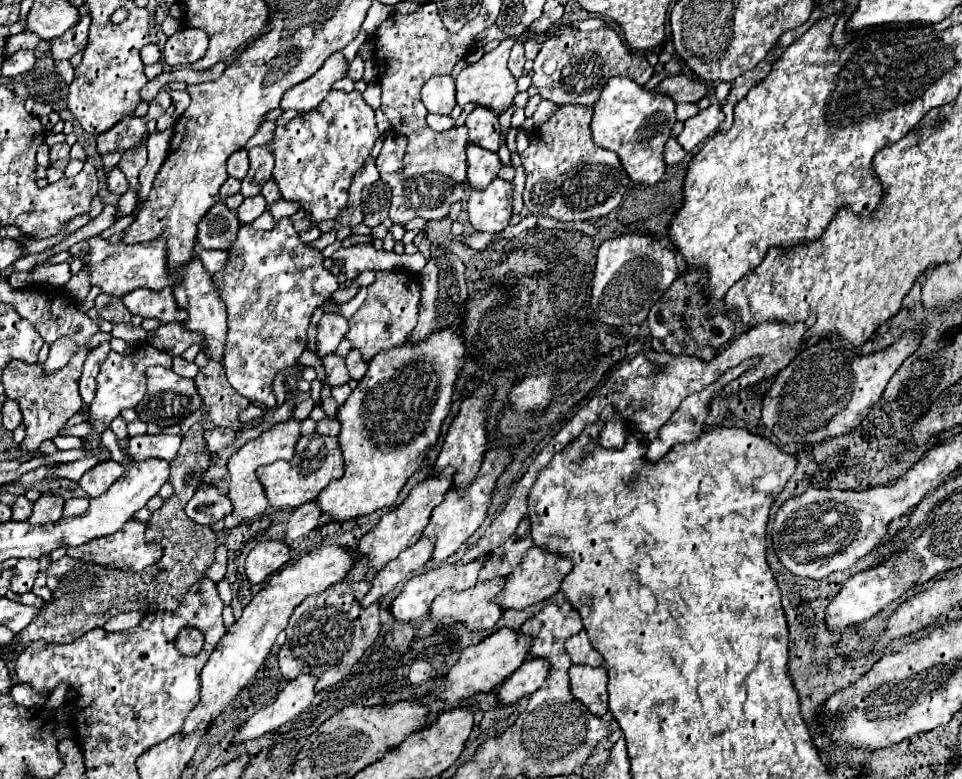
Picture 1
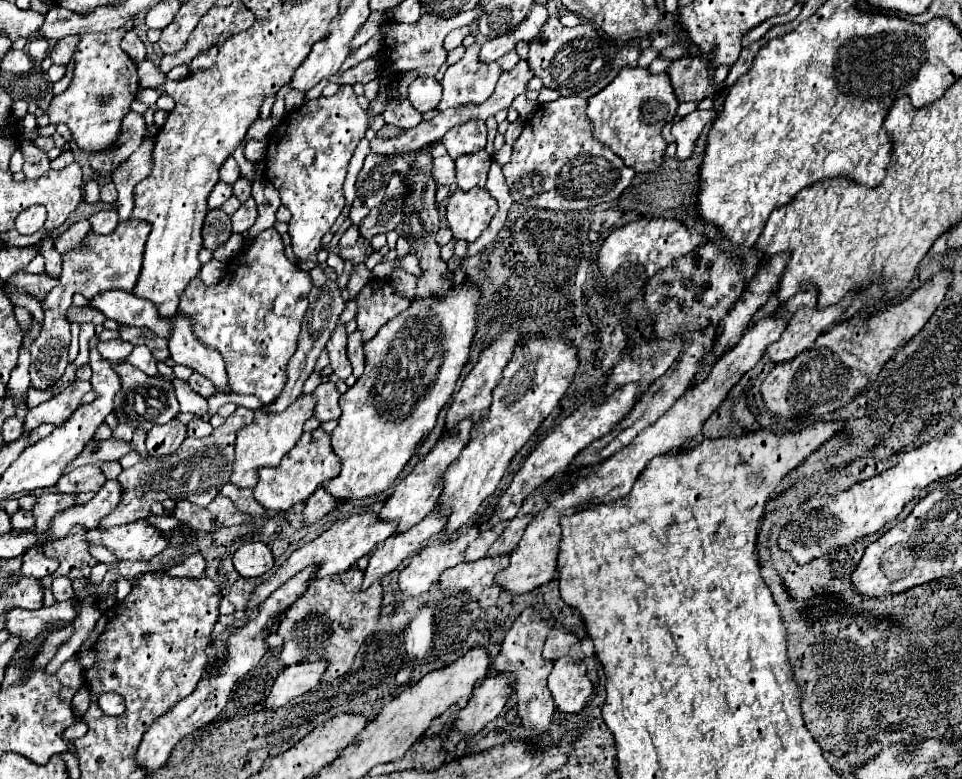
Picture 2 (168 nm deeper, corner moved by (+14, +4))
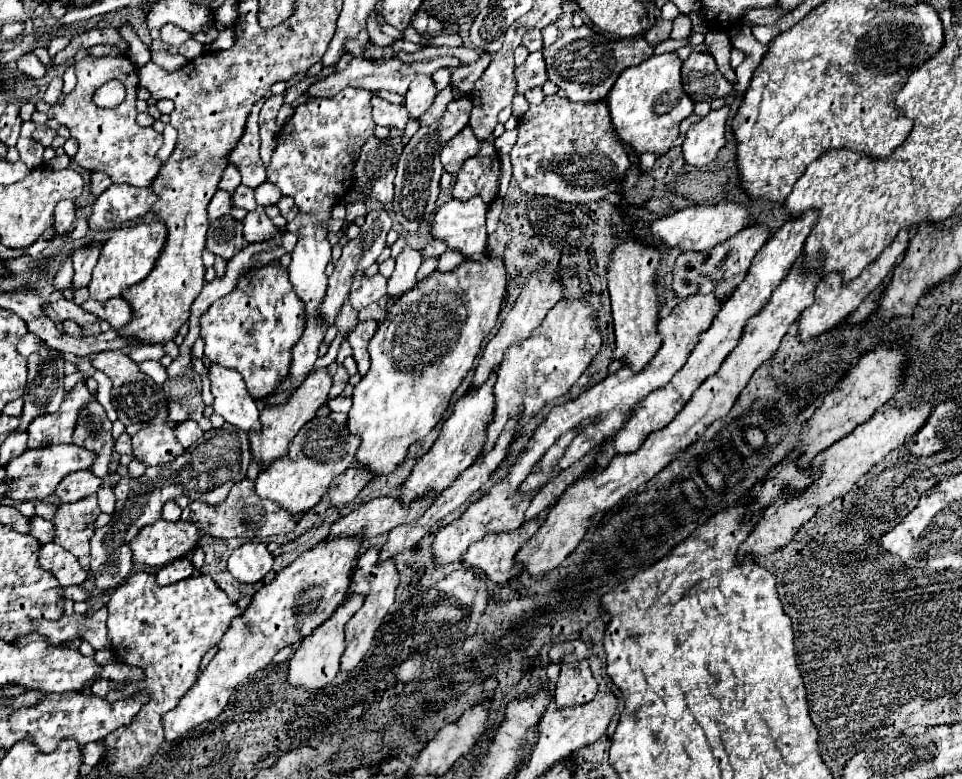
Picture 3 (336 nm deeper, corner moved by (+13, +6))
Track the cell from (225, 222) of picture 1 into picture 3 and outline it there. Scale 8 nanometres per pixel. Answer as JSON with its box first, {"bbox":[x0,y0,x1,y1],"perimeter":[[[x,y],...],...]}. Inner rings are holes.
{"bbox":[206,214,244,258],"perimeter":[[[230,214],[210,222],[208,228],[208,242],[206,248],[222,258],[232,258],[236,250],[244,248],[244,236],[242,236],[242,222],[234,220]]]}

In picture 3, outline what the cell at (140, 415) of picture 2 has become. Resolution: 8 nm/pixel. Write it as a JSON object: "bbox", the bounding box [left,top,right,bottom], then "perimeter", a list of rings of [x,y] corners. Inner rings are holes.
{"bbox":[92,350,168,436],"perimeter":[[[118,350],[114,352],[100,352],[94,356],[92,366],[96,370],[102,370],[114,384],[112,388],[112,406],[118,412],[118,420],[126,426],[126,432],[134,436],[138,430],[152,426],[152,424],[162,424],[168,418],[168,400],[164,394],[164,388],[156,384],[150,376],[142,374],[138,364],[132,362],[128,356],[120,354]]]}

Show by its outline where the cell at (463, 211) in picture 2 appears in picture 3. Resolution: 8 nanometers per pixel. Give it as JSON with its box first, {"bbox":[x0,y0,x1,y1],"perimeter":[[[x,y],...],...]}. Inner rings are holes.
{"bbox":[432,196,488,256],"perimeter":[[[472,196],[462,202],[458,198],[448,200],[434,218],[432,234],[448,244],[448,248],[458,248],[464,256],[484,254],[486,250],[486,214],[488,208],[480,196]]]}

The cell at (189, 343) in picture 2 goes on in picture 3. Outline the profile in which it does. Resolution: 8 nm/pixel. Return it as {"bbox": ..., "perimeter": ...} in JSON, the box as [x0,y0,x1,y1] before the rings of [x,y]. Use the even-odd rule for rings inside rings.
{"bbox":[208,362,258,430],"perimeter":[[[212,362],[208,378],[214,394],[214,412],[242,430],[258,430],[258,404],[246,390],[242,376],[234,368]]]}

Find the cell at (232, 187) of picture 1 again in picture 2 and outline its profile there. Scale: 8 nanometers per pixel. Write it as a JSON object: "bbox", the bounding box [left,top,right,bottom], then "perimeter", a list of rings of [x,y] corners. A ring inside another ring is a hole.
{"bbox":[209,182,233,210],"perimeter":[[[219,182],[219,184],[213,188],[211,196],[209,196],[209,210],[221,208],[221,204],[223,204],[225,200],[229,200],[231,196],[233,196],[231,186],[229,186],[229,184],[225,184],[225,182]]]}

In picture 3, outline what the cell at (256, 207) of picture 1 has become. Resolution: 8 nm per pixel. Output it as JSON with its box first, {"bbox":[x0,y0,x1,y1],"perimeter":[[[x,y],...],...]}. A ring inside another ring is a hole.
{"bbox":[242,206,278,242],"perimeter":[[[256,206],[256,210],[250,210],[246,218],[242,220],[244,224],[244,238],[248,242],[260,242],[266,238],[278,238],[278,230],[272,224],[272,220],[266,216],[264,206]]]}

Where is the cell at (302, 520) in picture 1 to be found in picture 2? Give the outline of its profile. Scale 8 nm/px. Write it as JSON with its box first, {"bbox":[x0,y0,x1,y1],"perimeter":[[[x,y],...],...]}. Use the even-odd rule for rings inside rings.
{"bbox":[303,488,337,524],"perimeter":[[[317,488],[315,494],[305,502],[305,510],[303,510],[303,520],[305,524],[313,524],[317,520],[321,520],[323,516],[327,516],[333,508],[337,506],[337,498],[333,498],[325,488]]]}

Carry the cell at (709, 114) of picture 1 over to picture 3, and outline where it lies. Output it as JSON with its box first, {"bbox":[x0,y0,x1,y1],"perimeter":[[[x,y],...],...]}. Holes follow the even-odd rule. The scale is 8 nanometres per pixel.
{"bbox":[682,106,728,166],"perimeter":[[[722,106],[720,110],[710,110],[700,122],[688,128],[682,144],[682,154],[688,164],[706,166],[716,158],[718,150],[726,144],[724,138],[726,116],[728,106]]]}

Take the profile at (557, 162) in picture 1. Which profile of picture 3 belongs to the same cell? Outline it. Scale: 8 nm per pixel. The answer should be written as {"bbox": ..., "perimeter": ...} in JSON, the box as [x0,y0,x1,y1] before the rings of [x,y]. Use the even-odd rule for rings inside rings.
{"bbox":[510,94,632,204],"perimeter":[[[556,94],[546,96],[542,104],[538,106],[530,106],[528,112],[520,118],[518,140],[510,152],[510,160],[512,160],[514,180],[518,182],[522,192],[550,196],[550,198],[556,198],[560,202],[570,202],[570,204],[596,202],[616,192],[632,166],[624,146],[616,140],[610,112],[604,102],[580,104],[568,98],[560,98]]]}

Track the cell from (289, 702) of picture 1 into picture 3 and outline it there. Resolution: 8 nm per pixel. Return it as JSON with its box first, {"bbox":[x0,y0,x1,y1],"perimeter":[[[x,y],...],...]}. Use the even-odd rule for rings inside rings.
{"bbox":[286,594,364,688],"perimeter":[[[352,594],[344,606],[338,608],[338,612],[332,614],[330,620],[326,620],[322,626],[318,626],[308,638],[304,638],[300,642],[300,646],[296,648],[294,656],[290,658],[290,668],[288,668],[288,676],[286,680],[292,686],[300,686],[300,688],[322,688],[326,686],[336,674],[338,674],[338,664],[340,664],[340,656],[344,652],[344,624],[350,620],[350,616],[360,610],[364,598],[358,594]]]}

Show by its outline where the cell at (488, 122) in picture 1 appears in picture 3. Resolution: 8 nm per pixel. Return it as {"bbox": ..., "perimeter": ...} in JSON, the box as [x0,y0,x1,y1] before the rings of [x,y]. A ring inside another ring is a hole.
{"bbox":[440,126,480,174],"perimeter":[[[466,126],[440,152],[440,160],[444,164],[444,170],[452,172],[452,174],[458,172],[460,166],[464,164],[464,160],[476,156],[478,150],[480,150],[480,142],[474,136],[474,132],[470,130],[470,126]]]}

